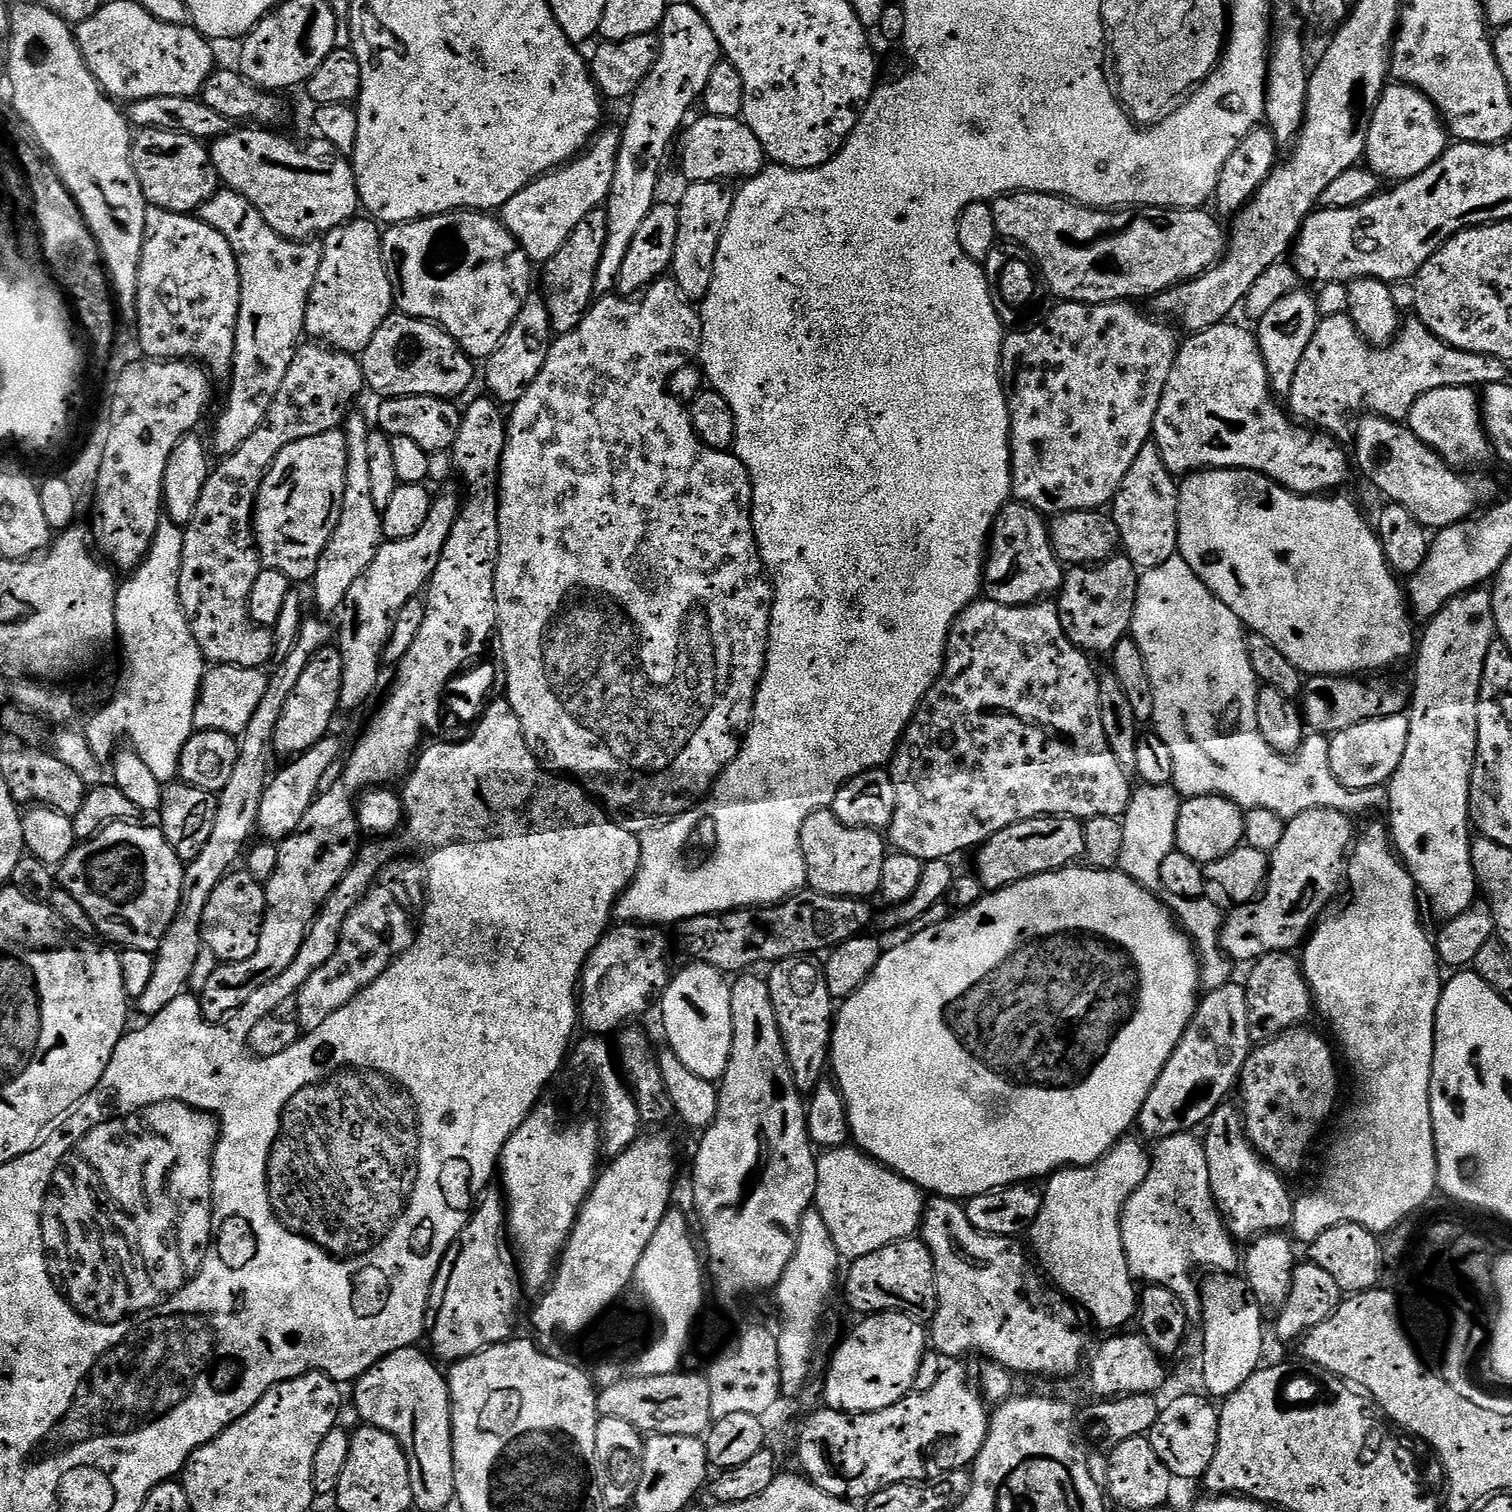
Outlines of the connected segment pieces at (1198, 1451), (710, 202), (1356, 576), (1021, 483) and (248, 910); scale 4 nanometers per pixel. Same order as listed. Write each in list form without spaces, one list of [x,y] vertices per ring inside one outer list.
[[[1195,1394],[1175,1399],[1170,1406],[1160,1410],[1158,1422],[1154,1422],[1151,1432],[1147,1435],[1154,1446],[1154,1454],[1162,1458],[1162,1462],[1172,1471],[1177,1481],[1199,1481],[1203,1478],[1210,1462],[1214,1462],[1214,1450],[1218,1450],[1220,1414],[1211,1399],[1203,1398],[1203,1395]]]
[[[698,180],[687,185],[684,197],[678,200],[678,242],[674,246],[674,258],[670,269],[671,279],[678,282],[682,294],[693,302],[703,301],[710,290],[710,282],[714,282],[714,258],[718,254],[720,235],[726,230],[726,222],[732,209],[733,189],[727,183],[718,180]]]
[[[1209,468],[1185,475],[1178,484],[1180,490],[1180,505],[1178,506],[1178,542],[1180,547],[1178,554],[1190,566],[1190,570],[1194,570],[1194,574],[1198,574],[1198,578],[1202,578],[1202,582],[1213,592],[1220,601],[1226,606],[1230,606],[1230,610],[1234,610],[1236,617],[1240,619],[1240,623],[1245,629],[1251,630],[1255,635],[1266,638],[1278,650],[1282,650],[1282,654],[1286,654],[1286,658],[1290,658],[1290,662],[1294,662],[1294,666],[1302,673],[1308,676],[1350,676],[1353,674],[1376,674],[1379,668],[1388,668],[1395,660],[1404,660],[1413,655],[1414,652],[1414,636],[1412,640],[1412,624],[1413,617],[1410,615],[1409,609],[1406,607],[1406,596],[1402,591],[1401,581],[1398,579],[1392,567],[1388,564],[1386,554],[1380,545],[1380,538],[1375,527],[1368,525],[1366,517],[1360,513],[1360,508],[1348,496],[1340,496],[1337,500],[1331,500],[1333,497],[1328,494],[1317,494],[1315,496],[1299,496],[1297,492],[1291,492],[1289,488],[1283,488],[1278,483],[1273,483],[1268,477],[1263,476],[1261,472],[1251,472],[1245,468]]]
[[[1075,302],[1057,303],[1057,308],[1045,318],[1041,324],[1036,324],[1033,328],[1025,327],[1023,330],[1012,330],[1005,335],[1004,348],[1000,351],[1000,371],[1004,378],[1004,386],[1008,393],[1008,413],[1012,419],[1012,496],[1021,504],[1029,504],[1041,514],[1059,514],[1061,512],[1077,512],[1078,510],[1100,510],[1105,506],[1111,505],[1116,499],[1116,492],[1122,486],[1122,478],[1126,478],[1126,470],[1130,470],[1130,466],[1134,466],[1134,458],[1138,458],[1138,454],[1142,450],[1144,444],[1149,443],[1152,436],[1152,427],[1154,426],[1154,418],[1158,414],[1158,402],[1162,402],[1162,390],[1166,390],[1166,378],[1170,378],[1170,370],[1176,361],[1178,351],[1178,339],[1176,340],[1176,332],[1171,328],[1171,323],[1161,322],[1159,319],[1151,320],[1144,312],[1139,312],[1137,305],[1132,302],[1117,302],[1114,304],[1078,304]]]
[[[233,870],[214,886],[210,902],[202,914],[202,944],[225,964],[242,962],[258,950],[258,938],[264,925],[264,911],[268,903],[264,897],[265,885],[258,883],[246,870]]]

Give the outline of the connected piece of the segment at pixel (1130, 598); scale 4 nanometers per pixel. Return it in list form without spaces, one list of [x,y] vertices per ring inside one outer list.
[[[1117,554],[1103,560],[1095,566],[1072,566],[1065,571],[1064,586],[1058,593],[1058,607],[1060,609],[1060,621],[1074,646],[1082,651],[1095,654],[1095,652],[1111,653],[1114,646],[1118,646],[1120,640],[1129,635],[1134,618],[1134,606],[1136,595],[1140,585],[1141,573],[1132,565],[1130,558],[1123,554]]]

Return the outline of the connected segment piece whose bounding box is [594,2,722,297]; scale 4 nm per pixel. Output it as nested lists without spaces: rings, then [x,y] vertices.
[[[690,2],[669,3],[658,32],[660,53],[656,55],[650,74],[646,74],[644,81],[630,97],[627,105],[628,121],[622,124],[620,133],[614,182],[603,205],[608,237],[606,246],[602,246],[602,258],[598,258],[598,270],[594,278],[597,297],[616,292],[616,283],[622,274],[622,261],[630,250],[630,242],[634,242],[634,234],[638,234],[646,214],[650,214],[650,210],[658,203],[656,187],[660,184],[660,171],[664,168],[668,147],[676,135],[676,139],[681,135],[686,124],[684,115],[695,104],[697,107],[706,90],[706,82],[710,82],[714,66],[722,60],[720,43],[718,38],[714,38],[714,30],[710,30],[710,22],[706,22],[703,14]]]

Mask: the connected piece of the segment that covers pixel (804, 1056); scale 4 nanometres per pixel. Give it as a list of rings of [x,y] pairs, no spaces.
[[[812,958],[779,960],[771,965],[769,972],[772,973],[767,973],[766,976],[786,1058],[790,1062],[796,1088],[801,1094],[810,1094],[820,1085],[820,1081],[825,1079],[832,1054],[834,1001],[830,986],[826,986],[823,967],[814,961]]]

